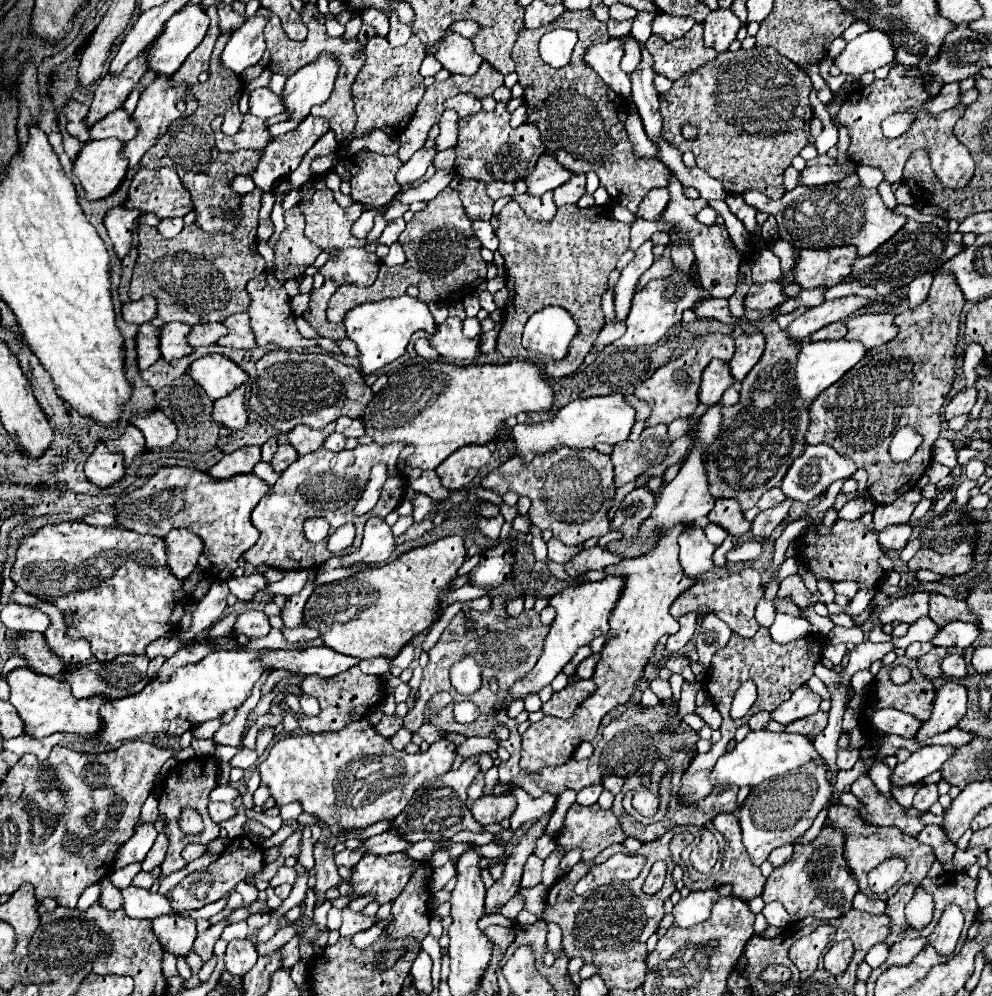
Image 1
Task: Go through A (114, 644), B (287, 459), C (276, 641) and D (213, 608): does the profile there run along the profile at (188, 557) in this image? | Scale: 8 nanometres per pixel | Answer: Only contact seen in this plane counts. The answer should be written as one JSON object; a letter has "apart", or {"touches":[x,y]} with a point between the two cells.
{"A":{"touches":[167,562]},"B":"apart","C":"apart","D":"apart"}

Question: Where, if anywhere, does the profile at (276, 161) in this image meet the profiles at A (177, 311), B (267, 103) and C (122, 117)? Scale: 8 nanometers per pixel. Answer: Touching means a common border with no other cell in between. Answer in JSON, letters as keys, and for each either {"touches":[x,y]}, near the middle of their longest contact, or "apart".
{"A":{"touches":[260,202]},"B":"apart","C":"apart"}

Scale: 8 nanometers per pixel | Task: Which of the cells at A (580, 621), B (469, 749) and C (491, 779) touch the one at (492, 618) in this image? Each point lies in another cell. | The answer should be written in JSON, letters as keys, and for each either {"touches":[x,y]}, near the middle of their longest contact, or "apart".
{"A":{"touches":[531,669]},"B":{"touches":[481,736]},"C":{"touches":[498,771]}}

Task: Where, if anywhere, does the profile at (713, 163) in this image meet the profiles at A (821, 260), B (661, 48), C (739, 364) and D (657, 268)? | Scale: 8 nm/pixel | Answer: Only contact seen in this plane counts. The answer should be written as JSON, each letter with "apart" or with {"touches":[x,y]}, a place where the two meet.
{"A":"apart","B":{"touches":[697,67]},"C":"apart","D":"apart"}

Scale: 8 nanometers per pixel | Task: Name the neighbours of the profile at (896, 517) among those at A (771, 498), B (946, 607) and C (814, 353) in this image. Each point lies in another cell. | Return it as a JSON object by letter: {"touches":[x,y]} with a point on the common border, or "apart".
{"A":"apart","B":"apart","C":"apart"}

